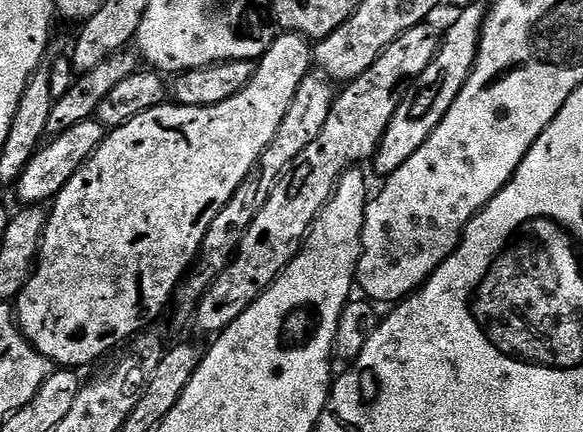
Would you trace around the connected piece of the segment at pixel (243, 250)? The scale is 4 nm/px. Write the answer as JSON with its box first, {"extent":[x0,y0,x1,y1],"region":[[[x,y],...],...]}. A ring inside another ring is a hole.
{"extent":[192,24,443,336],"region":[[[423,24],[416,28],[408,28],[408,32],[392,40],[392,44],[388,44],[388,48],[382,50],[382,54],[376,60],[376,64],[372,64],[372,68],[368,68],[355,82],[347,82],[341,87],[340,93],[332,104],[332,112],[328,112],[328,120],[324,123],[324,128],[320,128],[320,136],[316,136],[316,140],[312,140],[312,144],[308,144],[308,148],[304,148],[304,152],[300,152],[300,156],[296,156],[296,160],[292,160],[290,167],[282,173],[276,188],[272,188],[272,196],[268,196],[268,204],[260,208],[256,220],[252,220],[252,224],[238,241],[238,250],[234,253],[234,259],[226,265],[224,272],[220,272],[220,276],[206,289],[204,296],[199,300],[198,307],[194,309],[192,322],[193,325],[198,325],[200,333],[210,334],[209,336],[221,334],[282,275],[282,269],[301,250],[310,232],[310,225],[333,197],[334,189],[338,186],[338,180],[343,172],[351,169],[355,164],[366,164],[373,159],[407,86],[420,76],[420,72],[424,72],[424,68],[428,68],[428,64],[436,56],[438,45],[442,42],[443,31],[430,25]]]}

